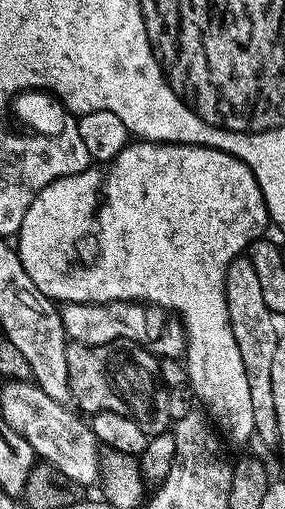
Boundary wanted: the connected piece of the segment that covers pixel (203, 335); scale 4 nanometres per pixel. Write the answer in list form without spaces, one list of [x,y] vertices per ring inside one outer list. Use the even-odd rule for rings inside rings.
[[[135,141],[121,153],[117,153],[117,157],[106,165],[92,165],[86,167],[81,173],[61,177],[57,181],[45,185],[45,189],[41,189],[41,193],[37,193],[37,197],[33,197],[33,201],[25,213],[25,221],[21,221],[21,229],[17,236],[17,250],[21,265],[25,269],[25,273],[29,273],[33,285],[46,299],[50,299],[56,304],[138,301],[168,313],[177,313],[183,324],[183,333],[187,336],[185,366],[190,390],[193,395],[195,390],[196,397],[207,406],[206,414],[217,424],[222,438],[228,444],[230,444],[229,442],[247,443],[252,442],[255,434],[253,404],[249,398],[249,381],[245,378],[245,365],[241,362],[241,353],[237,350],[237,341],[234,340],[233,329],[229,325],[229,311],[225,305],[225,273],[232,261],[240,258],[251,244],[266,232],[263,231],[266,227],[269,227],[269,216],[263,194],[257,185],[257,177],[253,177],[253,173],[246,167],[243,160],[233,157],[228,151],[218,151],[202,145]]]

